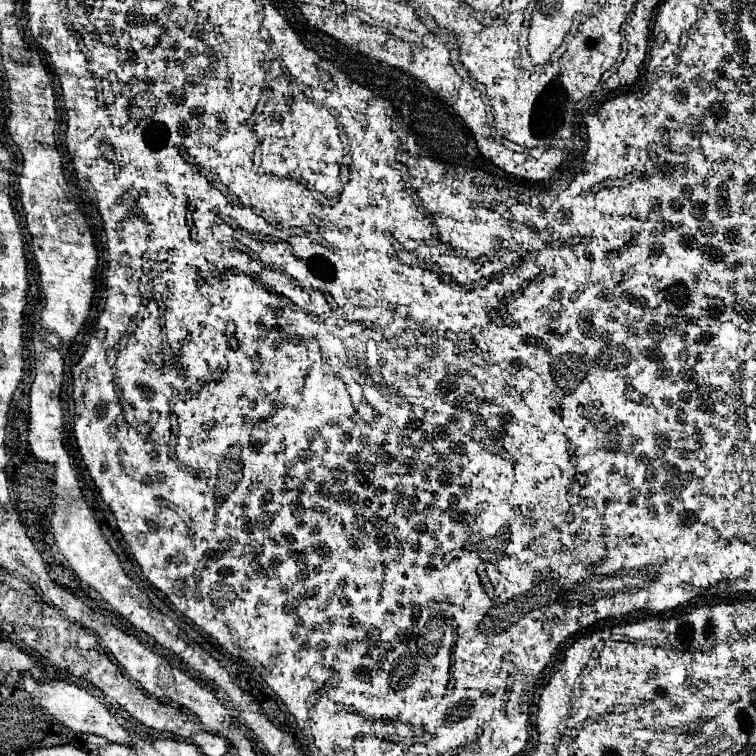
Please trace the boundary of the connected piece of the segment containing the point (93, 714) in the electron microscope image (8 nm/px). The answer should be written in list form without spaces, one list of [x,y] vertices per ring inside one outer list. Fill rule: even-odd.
[[[23,673],[22,675],[22,688],[26,688],[34,698],[38,698],[42,702],[42,706],[56,720],[60,720],[66,728],[74,728],[74,732],[90,732],[90,734],[102,736],[102,738],[106,738],[114,744],[130,744],[132,742],[130,732],[118,724],[118,720],[108,712],[108,708],[98,698],[94,698],[92,694],[88,694],[83,688],[58,679],[39,681],[27,674]]]

